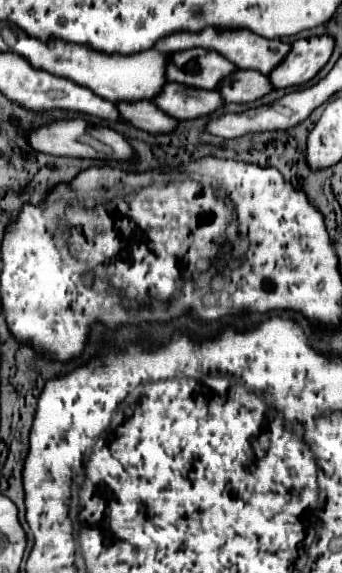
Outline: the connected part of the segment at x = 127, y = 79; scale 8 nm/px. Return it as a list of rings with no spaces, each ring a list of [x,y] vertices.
[[[31,37],[17,39],[17,55],[25,57],[33,69],[47,71],[51,75],[75,81],[81,87],[91,89],[95,95],[111,101],[111,103],[135,103],[135,101],[153,101],[161,95],[163,85],[167,83],[165,69],[169,53],[161,53],[157,49],[147,49],[131,55],[107,55],[107,53],[91,53],[91,49],[79,49],[79,45],[39,45],[39,41],[31,41]]]

